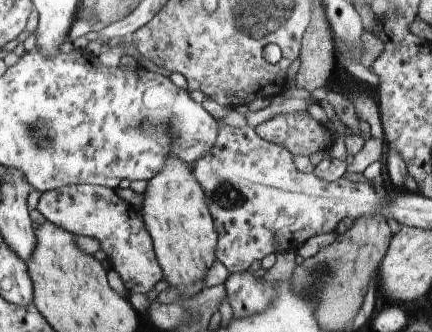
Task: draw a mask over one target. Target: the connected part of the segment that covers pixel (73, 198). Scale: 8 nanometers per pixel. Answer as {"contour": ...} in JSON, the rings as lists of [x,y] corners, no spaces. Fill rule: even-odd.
{"contour":[[[94,184],[67,185],[54,191],[43,192],[36,208],[52,223],[65,227],[75,235],[87,235],[98,240],[101,250],[111,259],[112,269],[122,278],[127,296],[148,293],[154,289],[154,285],[158,281],[165,279],[161,263],[155,252],[154,240],[146,227],[140,206],[123,200],[117,190]]]}

